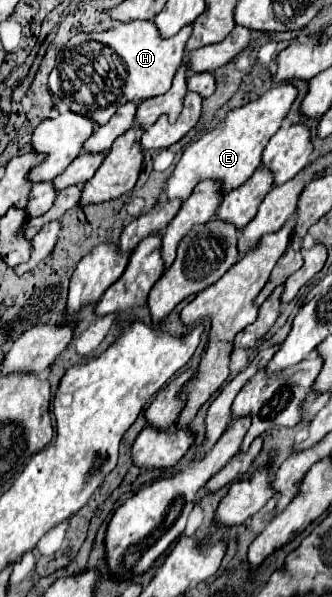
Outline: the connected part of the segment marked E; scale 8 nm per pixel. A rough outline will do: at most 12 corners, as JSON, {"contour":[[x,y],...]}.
{"contour":[[278,84],[184,150],[162,188],[184,200],[206,178],[222,196],[260,166],[294,98]]}

